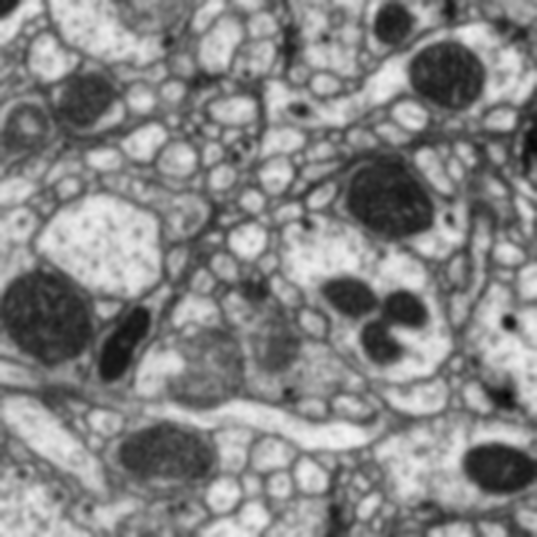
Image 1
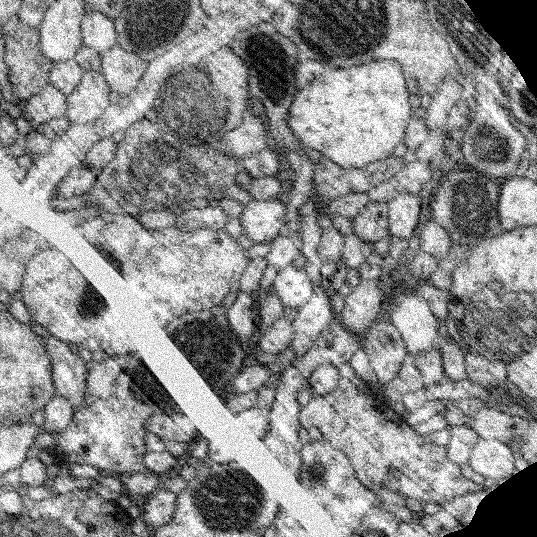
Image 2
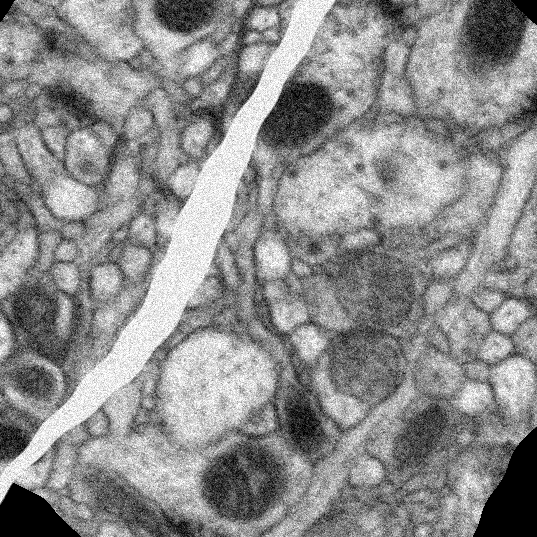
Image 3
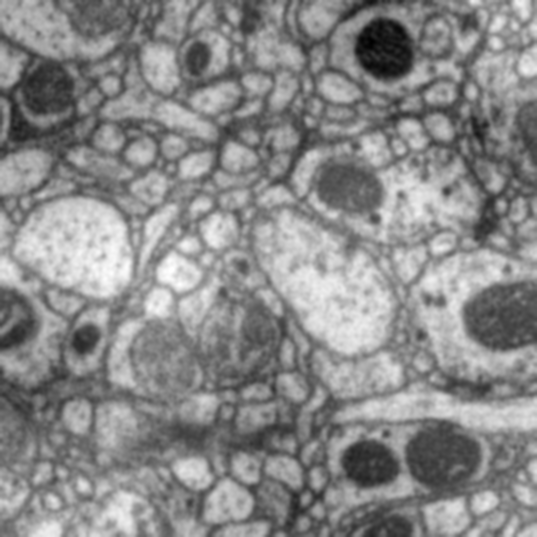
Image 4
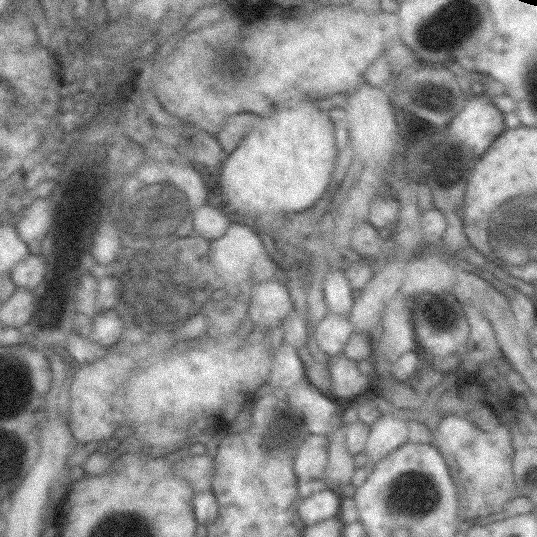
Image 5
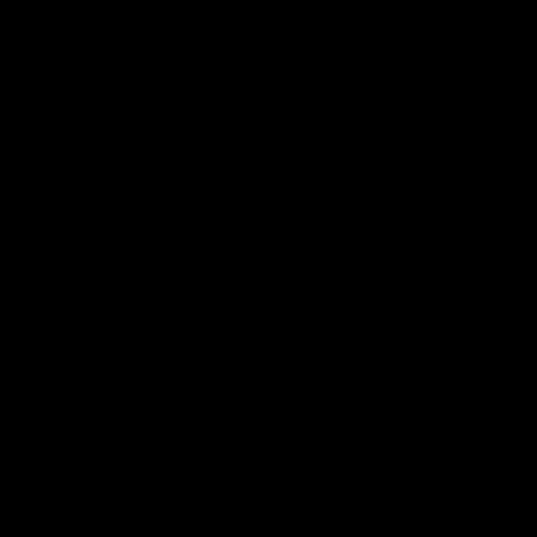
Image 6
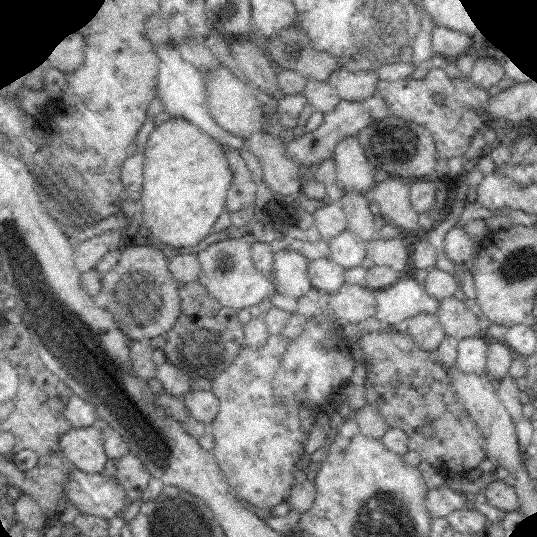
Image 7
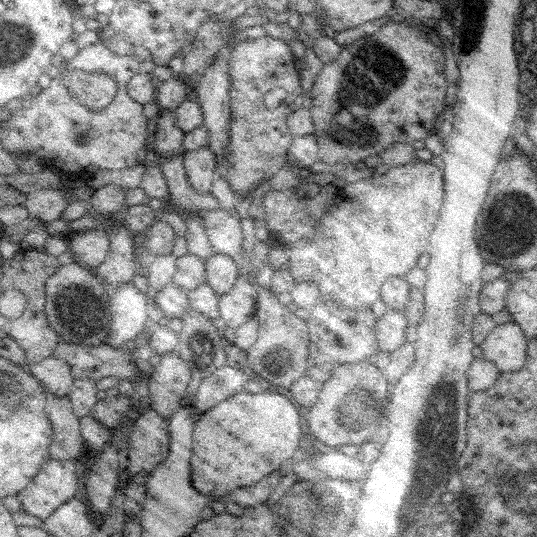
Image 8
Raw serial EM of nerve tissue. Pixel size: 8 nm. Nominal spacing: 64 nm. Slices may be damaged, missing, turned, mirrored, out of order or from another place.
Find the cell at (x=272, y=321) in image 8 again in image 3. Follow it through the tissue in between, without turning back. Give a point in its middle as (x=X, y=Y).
(x=287, y=313)

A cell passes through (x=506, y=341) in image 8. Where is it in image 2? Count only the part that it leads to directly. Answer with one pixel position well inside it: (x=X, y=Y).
(x=59, y=39)

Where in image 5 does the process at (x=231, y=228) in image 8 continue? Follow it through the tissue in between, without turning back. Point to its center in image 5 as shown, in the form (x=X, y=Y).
(x=287, y=370)

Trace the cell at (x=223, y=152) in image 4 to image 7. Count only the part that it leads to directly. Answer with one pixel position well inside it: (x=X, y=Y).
(x=347, y=251)

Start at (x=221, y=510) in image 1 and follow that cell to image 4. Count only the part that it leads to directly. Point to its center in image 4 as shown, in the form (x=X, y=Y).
(x=196, y=473)

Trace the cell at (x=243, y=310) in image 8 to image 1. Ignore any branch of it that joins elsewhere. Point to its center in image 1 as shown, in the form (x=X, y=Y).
(x=246, y=242)

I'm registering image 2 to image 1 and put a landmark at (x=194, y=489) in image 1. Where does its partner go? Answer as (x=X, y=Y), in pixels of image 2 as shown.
(x=115, y=12)

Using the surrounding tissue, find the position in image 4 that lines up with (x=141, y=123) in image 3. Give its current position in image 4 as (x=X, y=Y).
(x=260, y=84)

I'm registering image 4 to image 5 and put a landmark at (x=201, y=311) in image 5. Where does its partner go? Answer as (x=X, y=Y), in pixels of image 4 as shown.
(x=248, y=292)

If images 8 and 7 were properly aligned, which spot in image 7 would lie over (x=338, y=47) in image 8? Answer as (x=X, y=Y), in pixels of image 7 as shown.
(x=427, y=514)

